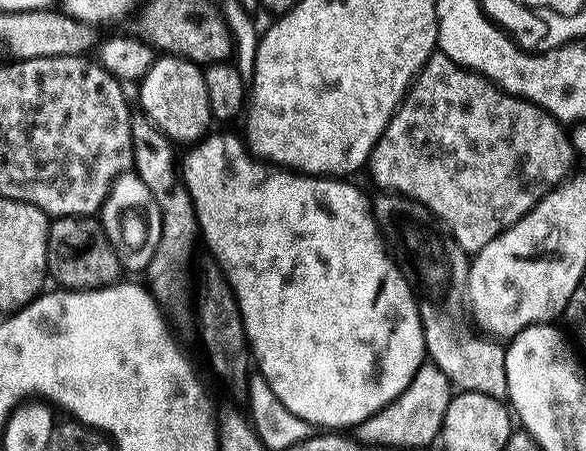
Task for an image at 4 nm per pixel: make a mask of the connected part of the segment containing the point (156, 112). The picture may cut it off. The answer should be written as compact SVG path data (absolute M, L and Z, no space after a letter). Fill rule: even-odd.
M158 55L151 70L147 70L147 74L139 81L139 88L141 88L140 111L170 140L174 142L182 140L185 146L189 146L200 141L210 131L211 117L205 73L192 60L186 60L183 56Z

